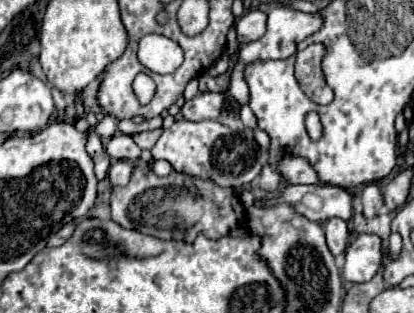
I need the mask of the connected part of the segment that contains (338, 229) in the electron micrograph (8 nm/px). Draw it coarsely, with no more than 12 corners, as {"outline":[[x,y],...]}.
{"outline":[[342,219],[324,225],[326,245],[334,257],[342,255],[350,231]]}

